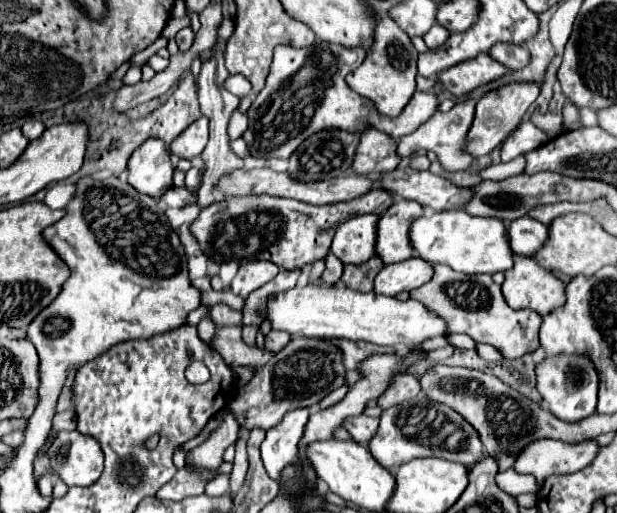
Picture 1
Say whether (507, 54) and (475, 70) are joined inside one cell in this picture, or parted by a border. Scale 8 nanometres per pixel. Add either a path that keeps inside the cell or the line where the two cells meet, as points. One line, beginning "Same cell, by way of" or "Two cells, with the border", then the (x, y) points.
Two cells, with the border (489, 54), (491, 57), (494, 57), (497, 61), (499, 61), (499, 63), (506, 65), (509, 69), (512, 70)

